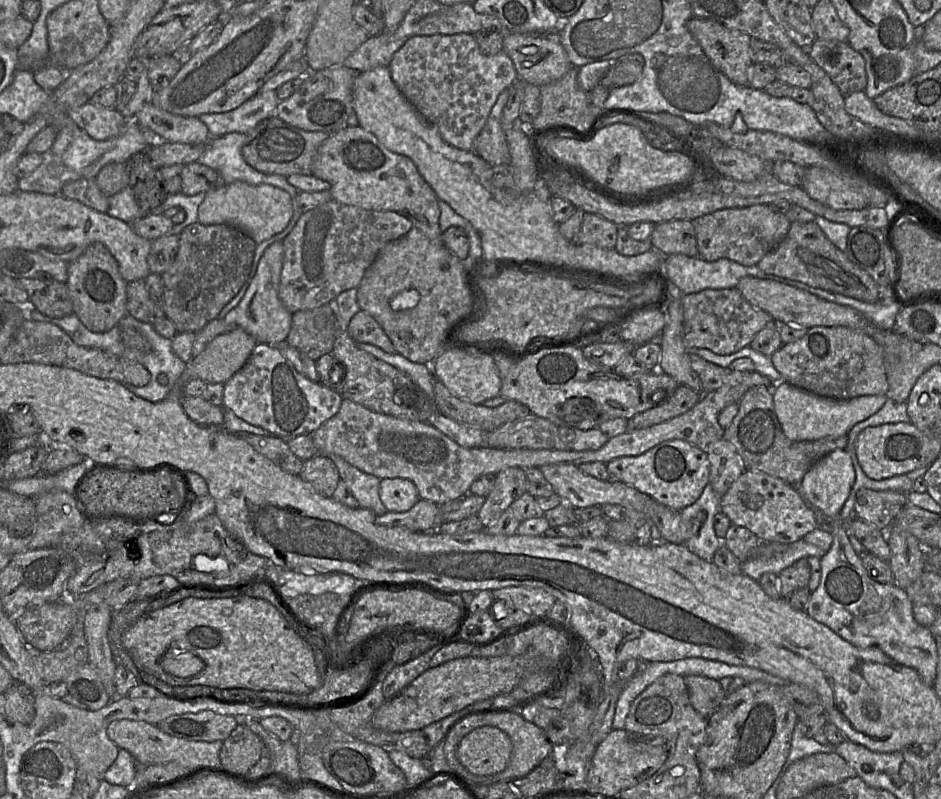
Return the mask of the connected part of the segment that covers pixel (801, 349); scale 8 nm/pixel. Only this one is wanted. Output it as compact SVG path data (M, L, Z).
M846 327L809 328L802 338L783 344L770 359L785 382L822 398L886 396L888 390L883 348L869 336Z

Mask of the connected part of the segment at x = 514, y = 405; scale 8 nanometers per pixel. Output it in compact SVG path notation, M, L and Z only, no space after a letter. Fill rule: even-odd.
M439 381L434 383L433 401L437 411L458 423L493 432L502 425L529 416L530 410L523 404L507 400L496 408L464 402L453 396Z

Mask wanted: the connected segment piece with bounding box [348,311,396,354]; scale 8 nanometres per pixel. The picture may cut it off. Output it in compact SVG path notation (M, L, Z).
M359 311L352 317L348 325L348 333L357 344L370 344L385 353L396 353L394 345L380 324L364 311Z

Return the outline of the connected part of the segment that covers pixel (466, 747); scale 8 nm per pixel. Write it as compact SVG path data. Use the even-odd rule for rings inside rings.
M481 726L466 734L457 745L459 762L472 774L489 776L502 772L512 754L509 736L493 726Z

